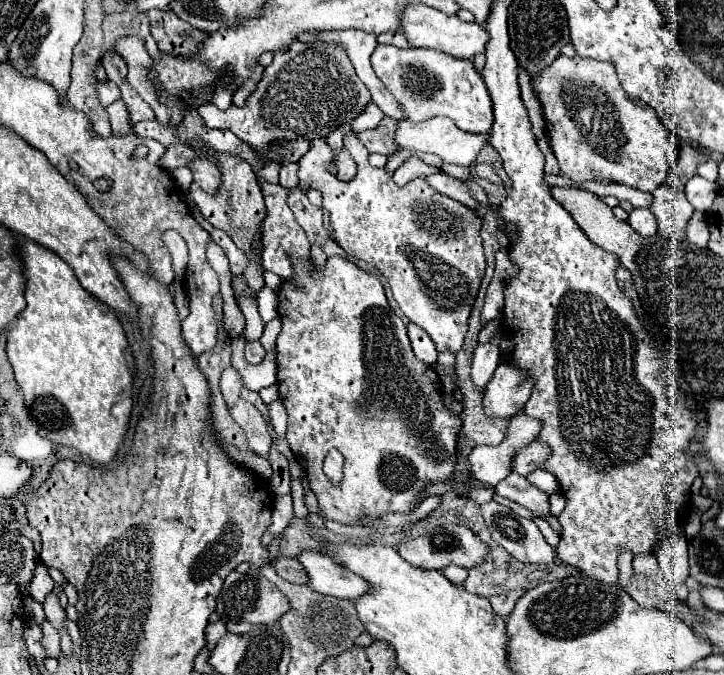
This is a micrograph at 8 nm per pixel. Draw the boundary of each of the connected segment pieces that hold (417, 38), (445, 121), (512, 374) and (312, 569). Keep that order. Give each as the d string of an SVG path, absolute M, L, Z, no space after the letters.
M425 4L407 6L401 16L401 30L411 42L411 46L423 46L423 48L435 48L445 54L471 60L475 54L485 52L485 42L489 40L489 34L485 34L485 28L477 22L463 22L457 16L447 16L439 10L433 10Z
M431 118L419 124L407 122L403 120L395 132L395 142L401 148L409 148L409 150L417 150L417 152L431 152L443 158L443 162L451 162L451 164L461 164L461 166L471 166L475 162L475 158L479 156L481 148L487 146L489 142L489 134L469 134L463 132L455 126L455 122L451 118Z
M503 362L487 384L483 408L487 414L509 418L521 412L521 406L529 400L529 390L533 390L533 382L529 382L513 362Z
M301 552L299 562L305 566L309 574L309 588L315 592L353 600L369 590L365 578L357 578L357 574L345 570L345 566L337 566L337 562L333 562L333 558L325 558L325 554Z

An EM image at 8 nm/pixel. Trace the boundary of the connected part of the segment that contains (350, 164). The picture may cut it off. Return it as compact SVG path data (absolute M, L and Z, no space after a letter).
M343 150L339 156L337 156L337 178L339 180L351 180L355 174L357 174L357 164L355 160L349 156L347 150Z

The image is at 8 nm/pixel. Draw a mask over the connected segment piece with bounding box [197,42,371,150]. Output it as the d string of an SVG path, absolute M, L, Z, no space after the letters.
M293 42L289 50L273 54L273 62L265 68L261 82L243 106L237 108L231 104L229 110L221 110L207 102L199 106L197 112L207 126L231 130L255 150L265 150L265 146L273 140L293 140L299 136L305 140L325 138L329 132L337 130L337 126L353 122L369 102L371 92L357 78L355 68L341 44L317 42L317 48L311 48L309 44Z

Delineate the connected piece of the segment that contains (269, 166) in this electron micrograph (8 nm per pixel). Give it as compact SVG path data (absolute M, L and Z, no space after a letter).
M270 161L266 163L264 167L256 174L257 180L259 180L259 178L263 178L268 182L277 184L279 169L280 169L279 163Z

